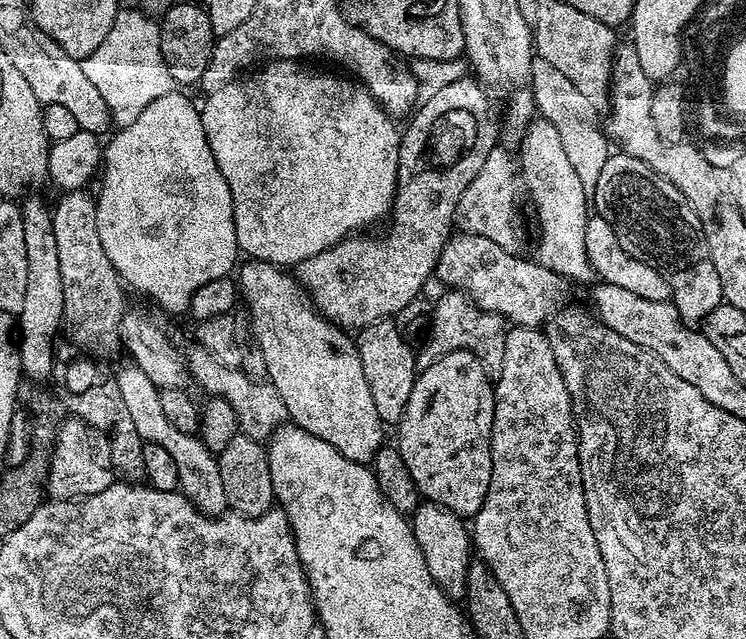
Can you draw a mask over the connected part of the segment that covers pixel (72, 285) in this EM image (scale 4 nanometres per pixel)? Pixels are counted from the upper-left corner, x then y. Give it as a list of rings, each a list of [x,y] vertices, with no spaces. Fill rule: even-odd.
[[[77,190],[74,192],[64,192],[61,195],[61,200],[54,204],[52,208],[52,225],[54,226],[54,238],[58,242],[58,266],[62,266],[62,294],[64,295],[64,319],[63,323],[72,327],[72,336],[81,344],[84,349],[92,354],[100,354],[96,352],[112,352],[117,347],[121,347],[122,341],[120,338],[120,323],[126,311],[124,305],[124,292],[126,293],[125,285],[122,283],[120,275],[112,268],[110,258],[106,258],[106,250],[102,250],[102,238],[98,238],[98,218],[96,217],[96,201],[93,193],[88,190]]]

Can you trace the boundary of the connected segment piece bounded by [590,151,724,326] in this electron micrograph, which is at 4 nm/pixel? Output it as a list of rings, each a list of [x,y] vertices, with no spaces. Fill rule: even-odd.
[[[617,151],[609,155],[606,166],[602,166],[590,196],[594,201],[595,215],[601,216],[603,220],[612,224],[622,250],[633,254],[647,254],[654,261],[654,266],[663,274],[668,284],[670,299],[676,305],[678,314],[684,319],[685,324],[699,325],[724,300],[722,282],[718,278],[714,258],[710,258],[710,246],[706,242],[702,222],[682,194],[682,190],[674,186],[674,182],[662,178],[662,174],[654,171],[644,160]]]

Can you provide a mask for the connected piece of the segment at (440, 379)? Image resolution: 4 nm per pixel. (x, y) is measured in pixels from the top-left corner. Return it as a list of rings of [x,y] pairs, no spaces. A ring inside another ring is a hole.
[[[447,352],[427,365],[429,368],[417,375],[410,402],[406,402],[398,425],[400,433],[394,443],[400,449],[402,462],[414,478],[414,486],[425,501],[441,504],[455,516],[475,518],[482,510],[482,502],[490,490],[492,473],[492,427],[496,390],[493,377],[488,375],[475,352]]]

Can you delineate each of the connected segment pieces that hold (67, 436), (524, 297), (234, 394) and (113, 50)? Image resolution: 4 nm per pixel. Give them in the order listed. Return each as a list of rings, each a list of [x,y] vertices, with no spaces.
[[[79,418],[65,419],[60,429],[56,432],[56,443],[50,448],[50,463],[48,465],[48,474],[46,477],[46,492],[54,500],[79,500],[82,496],[90,494],[102,494],[114,483],[114,469],[111,463],[104,462],[100,464],[100,459],[105,459],[106,444],[102,441],[101,433],[91,429],[83,420]]]
[[[460,232],[451,237],[441,252],[435,273],[443,285],[463,292],[471,297],[480,308],[486,309],[487,312],[498,313],[513,325],[524,328],[540,328],[547,323],[567,305],[568,294],[572,288],[571,283],[564,276],[542,266],[535,259],[522,258],[520,254],[506,251],[504,247],[491,241],[490,238],[469,232]]]
[[[193,343],[191,347],[192,349],[186,352],[191,383],[197,384],[208,396],[226,398],[226,402],[230,402],[230,406],[234,406],[234,414],[238,418],[238,426],[243,435],[261,442],[267,441],[272,433],[289,419],[286,406],[271,382],[252,380],[239,367],[231,368],[218,362],[218,358],[214,358],[214,354],[210,354],[198,343]]]
[[[133,6],[117,11],[114,26],[110,26],[110,34],[102,41],[102,46],[94,50],[82,62],[86,70],[86,78],[98,86],[98,94],[106,101],[112,115],[112,123],[123,126],[134,122],[154,98],[162,98],[162,94],[173,91],[170,70],[166,70],[166,62],[162,58],[160,45],[160,25],[147,12]]]

